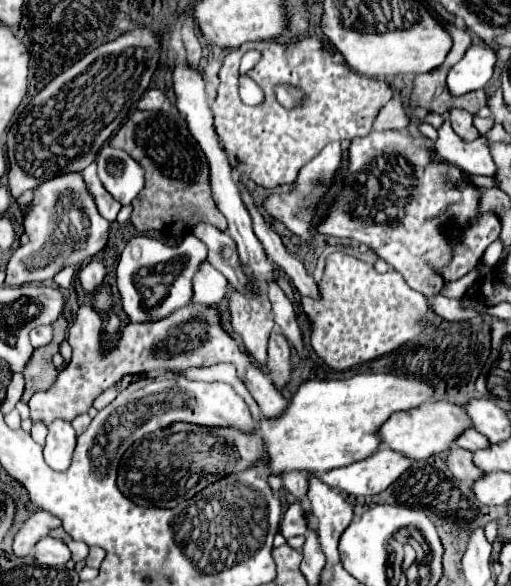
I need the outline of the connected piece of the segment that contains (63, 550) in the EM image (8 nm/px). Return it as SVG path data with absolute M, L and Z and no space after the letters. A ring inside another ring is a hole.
M46 536L34 546L34 560L42 566L62 566L70 560L70 550L64 542Z

